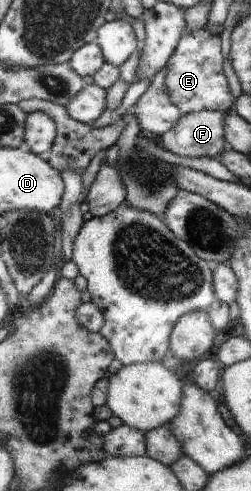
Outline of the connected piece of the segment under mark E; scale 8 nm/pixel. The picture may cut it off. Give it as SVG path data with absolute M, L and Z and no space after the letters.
M201 28L198 31L182 31L172 55L166 63L165 89L168 100L182 113L203 110L226 113L233 104L228 83L223 75L220 54L220 39Z

